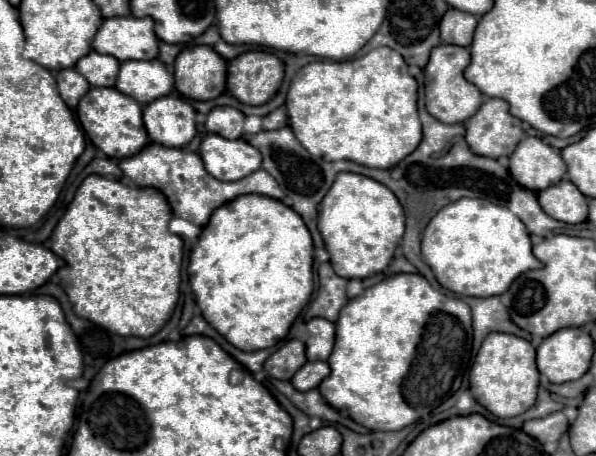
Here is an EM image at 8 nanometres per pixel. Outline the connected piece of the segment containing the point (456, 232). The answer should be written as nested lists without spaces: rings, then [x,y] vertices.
[[[461,198],[439,210],[423,230],[421,256],[437,282],[461,296],[503,294],[519,274],[539,268],[525,224],[505,206],[481,198]]]

